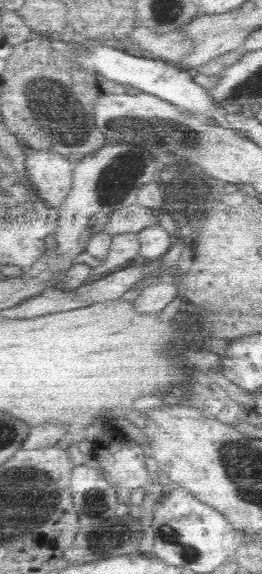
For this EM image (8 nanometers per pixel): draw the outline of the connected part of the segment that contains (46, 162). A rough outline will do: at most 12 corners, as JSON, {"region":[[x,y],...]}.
{"region":[[30,151],[27,174],[39,197],[59,209],[74,164],[59,152]]}

